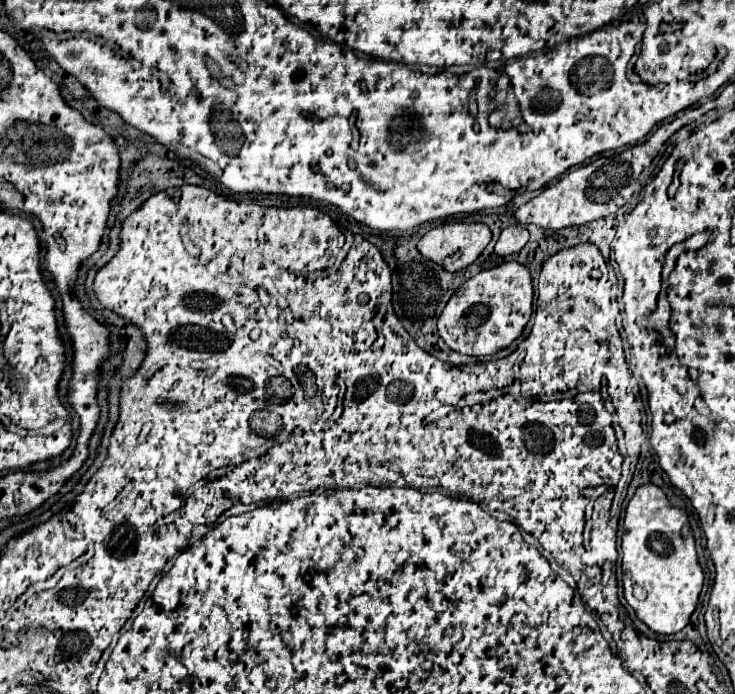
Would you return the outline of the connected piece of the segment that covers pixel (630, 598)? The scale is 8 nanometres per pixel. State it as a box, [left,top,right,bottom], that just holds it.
[621,482,705,634]

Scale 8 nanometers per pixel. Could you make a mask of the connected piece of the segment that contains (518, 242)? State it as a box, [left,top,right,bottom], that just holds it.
[495,226,529,256]

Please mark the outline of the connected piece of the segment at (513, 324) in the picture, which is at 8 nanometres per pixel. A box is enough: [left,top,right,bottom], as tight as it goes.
[437,260,533,356]

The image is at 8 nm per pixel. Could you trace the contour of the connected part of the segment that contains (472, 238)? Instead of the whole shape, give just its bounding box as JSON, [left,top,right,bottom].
[417,224,491,272]

